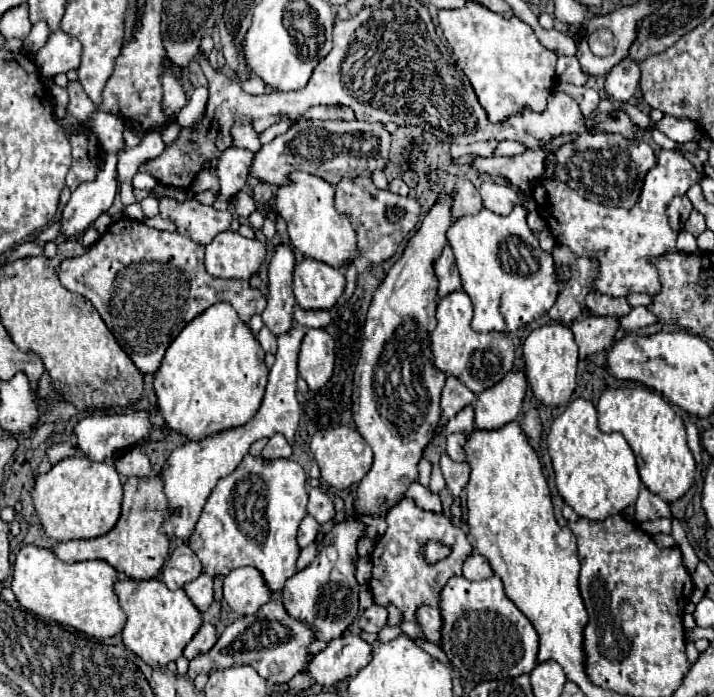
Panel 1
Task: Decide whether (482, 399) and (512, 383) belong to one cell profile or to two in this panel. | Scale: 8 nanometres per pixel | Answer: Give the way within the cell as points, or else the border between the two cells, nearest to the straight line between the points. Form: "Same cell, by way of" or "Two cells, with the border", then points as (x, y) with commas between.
Same cell, by way of (498, 394)

